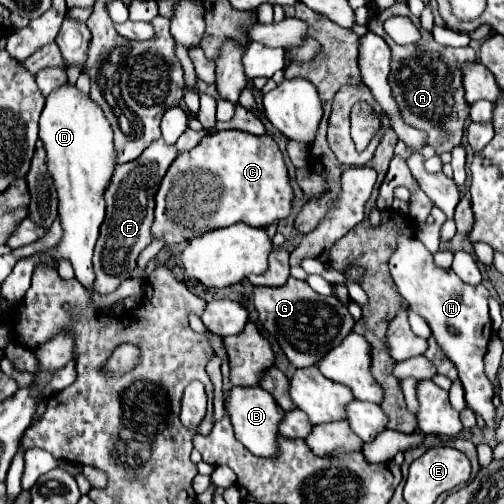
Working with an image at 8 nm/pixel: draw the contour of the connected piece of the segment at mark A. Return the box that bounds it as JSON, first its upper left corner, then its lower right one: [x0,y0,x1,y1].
[368,4,476,154]

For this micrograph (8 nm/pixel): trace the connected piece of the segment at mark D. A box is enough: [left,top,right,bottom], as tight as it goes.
[38,84,116,288]

